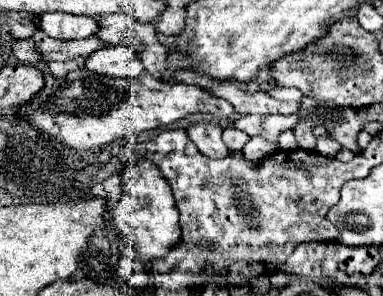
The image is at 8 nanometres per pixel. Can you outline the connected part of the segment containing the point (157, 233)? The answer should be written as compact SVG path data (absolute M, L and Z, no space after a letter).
M136 160L122 172L122 198L112 210L112 216L116 226L122 230L122 239L131 244L144 260L168 254L180 240L178 210L170 184L166 184L158 166L150 160Z

